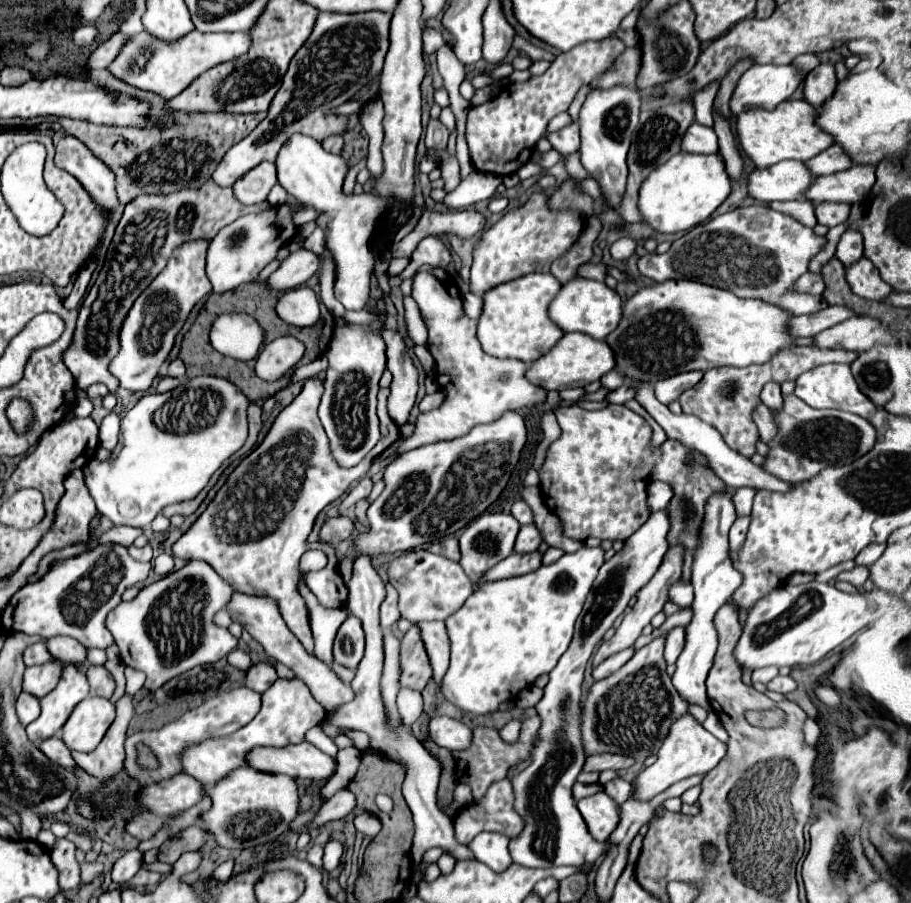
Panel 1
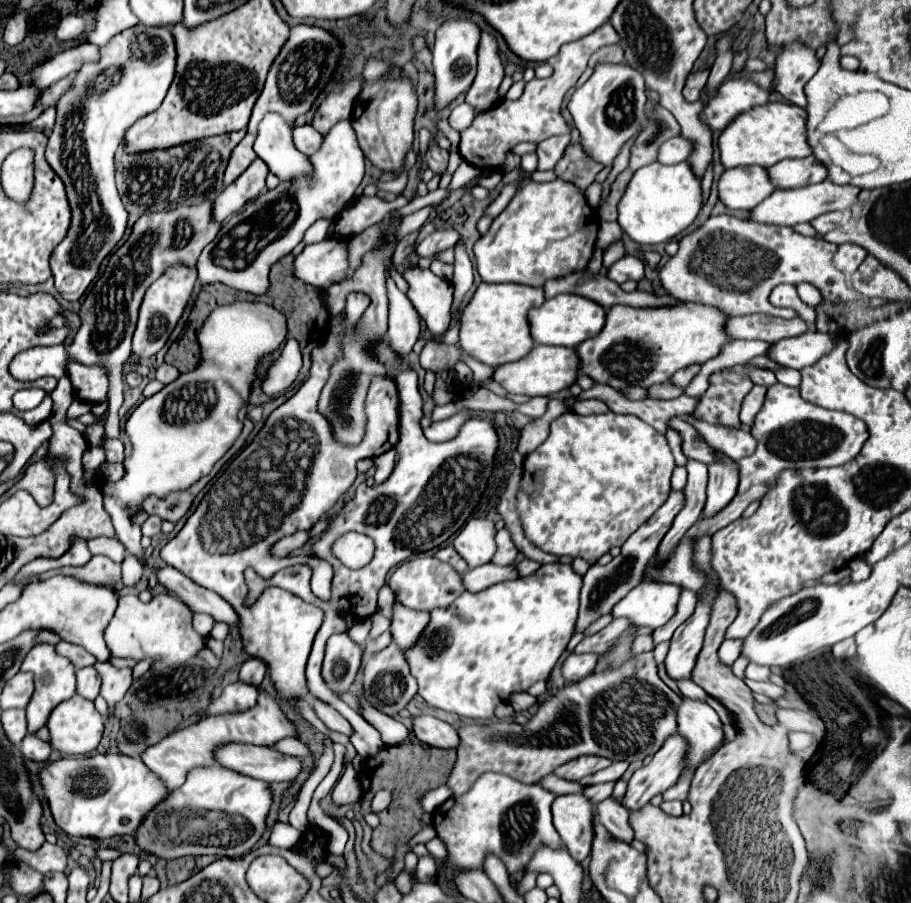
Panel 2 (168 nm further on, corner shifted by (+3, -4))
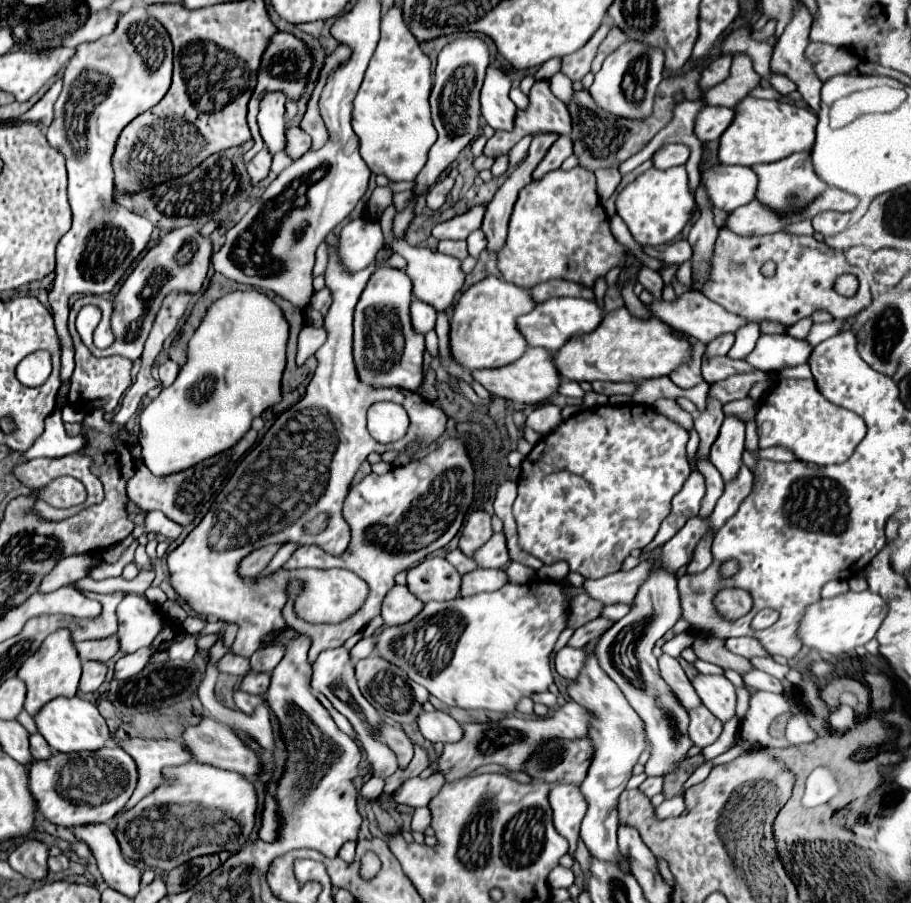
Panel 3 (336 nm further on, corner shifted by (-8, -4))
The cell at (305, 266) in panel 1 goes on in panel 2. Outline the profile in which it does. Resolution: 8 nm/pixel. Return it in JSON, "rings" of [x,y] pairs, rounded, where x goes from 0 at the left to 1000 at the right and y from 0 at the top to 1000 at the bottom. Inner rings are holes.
{"rings":[[[356,265],[347,271],[336,271],[334,278],[325,282],[321,307],[340,313],[349,320],[358,320],[367,313],[373,313],[380,298],[382,298],[380,267]]]}

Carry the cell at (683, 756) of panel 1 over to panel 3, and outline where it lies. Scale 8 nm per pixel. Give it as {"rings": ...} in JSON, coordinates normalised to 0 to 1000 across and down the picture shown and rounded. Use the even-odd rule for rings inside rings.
{"rings":[[[759,748],[761,761],[765,763],[769,779],[794,801],[807,792],[807,759],[794,748]]]}

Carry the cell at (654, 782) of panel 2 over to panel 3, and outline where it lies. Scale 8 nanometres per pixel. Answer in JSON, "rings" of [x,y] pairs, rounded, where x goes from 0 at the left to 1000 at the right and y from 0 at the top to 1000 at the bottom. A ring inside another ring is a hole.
{"rings":[[[767,781],[767,783],[759,785],[756,794],[759,794],[756,816],[765,827],[772,829],[772,827],[780,825],[791,814],[794,801],[774,781]]]}

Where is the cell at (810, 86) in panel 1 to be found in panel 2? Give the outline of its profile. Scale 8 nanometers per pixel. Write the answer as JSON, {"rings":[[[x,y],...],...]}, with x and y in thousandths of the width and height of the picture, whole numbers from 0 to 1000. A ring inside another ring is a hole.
{"rings":[[[867,50],[854,59],[850,81],[854,83],[854,101],[872,116],[885,118],[883,94],[896,83],[900,68],[894,56],[883,50]]]}

